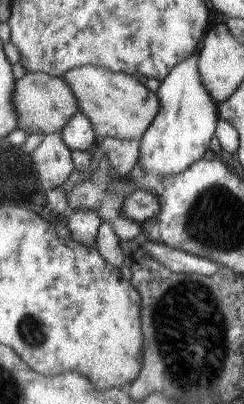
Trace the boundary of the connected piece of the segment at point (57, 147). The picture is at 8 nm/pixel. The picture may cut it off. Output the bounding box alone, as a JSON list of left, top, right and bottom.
[32,132,75,192]

